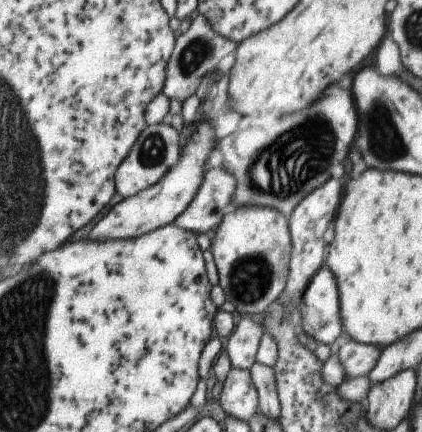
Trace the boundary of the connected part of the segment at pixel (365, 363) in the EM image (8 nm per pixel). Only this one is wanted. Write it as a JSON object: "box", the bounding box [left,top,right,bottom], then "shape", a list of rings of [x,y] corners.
{"box":[338,339,384,378],"shape":[[[355,339],[345,343],[338,350],[339,360],[344,371],[343,378],[369,375],[377,366],[383,350],[384,348],[379,345],[365,344]]]}

